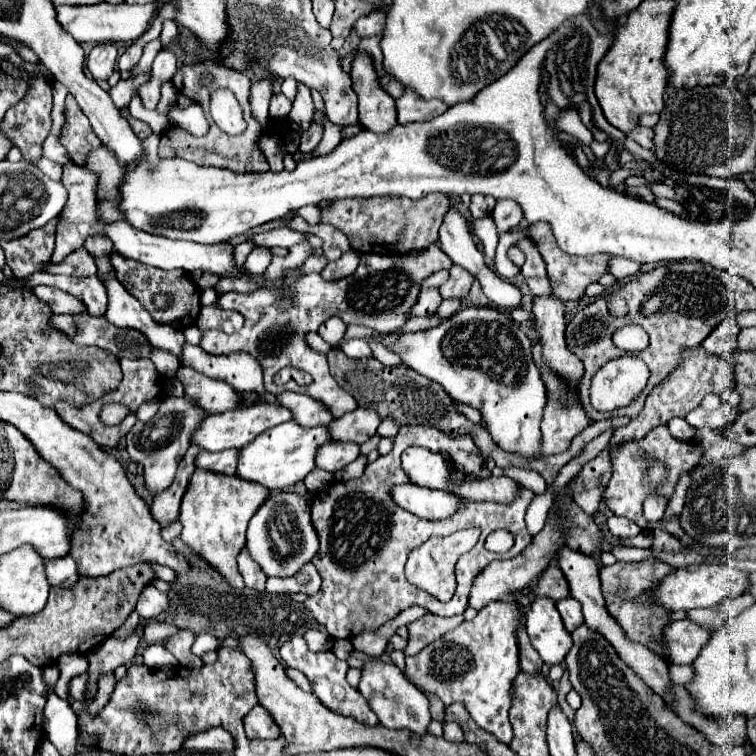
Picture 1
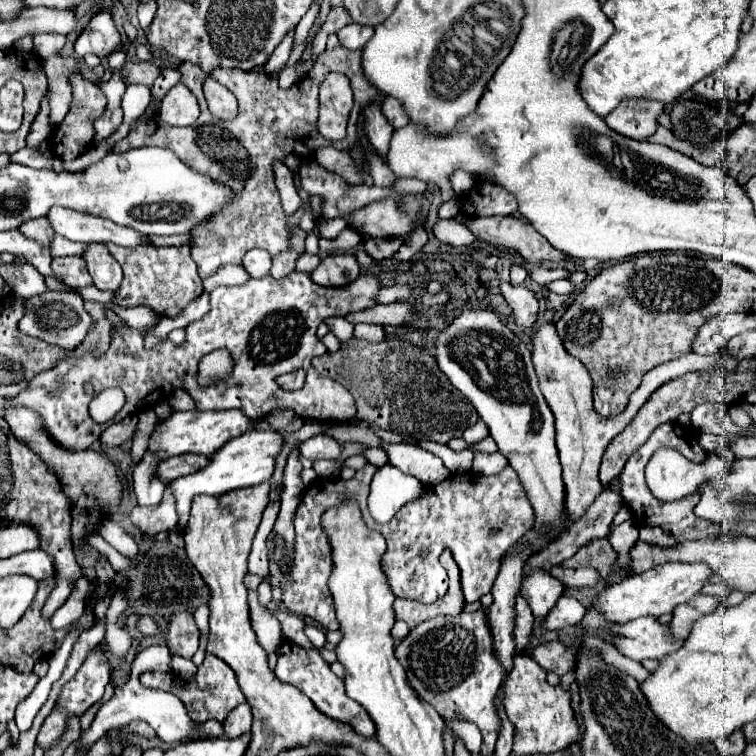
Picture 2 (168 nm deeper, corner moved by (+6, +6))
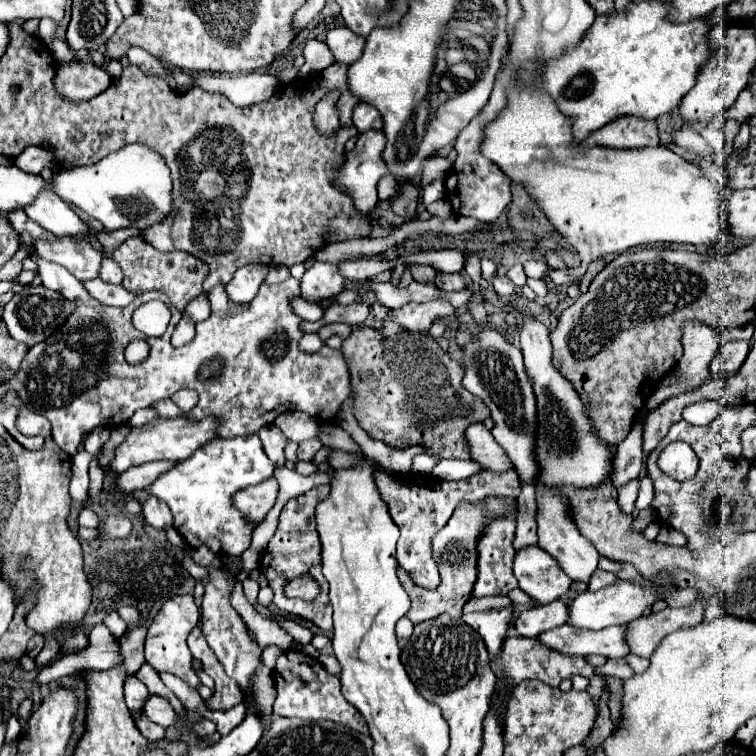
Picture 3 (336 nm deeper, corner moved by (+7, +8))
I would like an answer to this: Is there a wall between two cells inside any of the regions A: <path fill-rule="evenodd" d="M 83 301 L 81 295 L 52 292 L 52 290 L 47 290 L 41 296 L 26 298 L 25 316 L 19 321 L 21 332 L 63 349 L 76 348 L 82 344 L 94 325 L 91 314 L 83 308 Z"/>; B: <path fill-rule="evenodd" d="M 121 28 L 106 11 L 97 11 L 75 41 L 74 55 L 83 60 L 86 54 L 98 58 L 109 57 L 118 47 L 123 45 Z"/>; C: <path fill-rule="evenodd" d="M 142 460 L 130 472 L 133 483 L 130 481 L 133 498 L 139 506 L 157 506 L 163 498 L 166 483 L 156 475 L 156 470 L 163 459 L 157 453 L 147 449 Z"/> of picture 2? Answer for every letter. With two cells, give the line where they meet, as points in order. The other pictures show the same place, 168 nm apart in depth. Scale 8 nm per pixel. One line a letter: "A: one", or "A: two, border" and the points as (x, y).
A: one
B: one
C: one

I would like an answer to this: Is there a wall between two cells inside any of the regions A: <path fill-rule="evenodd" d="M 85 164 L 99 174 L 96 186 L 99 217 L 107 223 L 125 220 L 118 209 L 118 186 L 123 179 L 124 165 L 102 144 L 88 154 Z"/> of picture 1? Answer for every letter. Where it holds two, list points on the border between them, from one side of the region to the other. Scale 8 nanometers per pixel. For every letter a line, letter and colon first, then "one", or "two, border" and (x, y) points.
A: one

